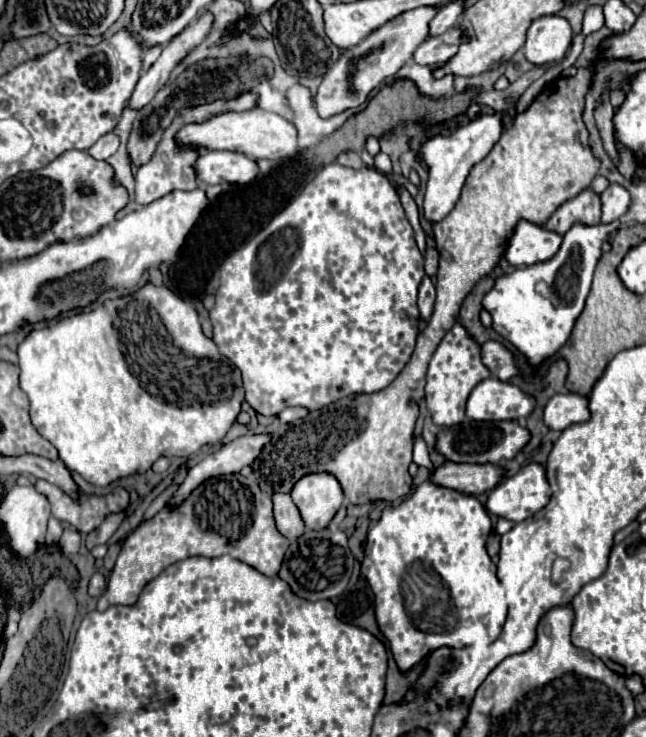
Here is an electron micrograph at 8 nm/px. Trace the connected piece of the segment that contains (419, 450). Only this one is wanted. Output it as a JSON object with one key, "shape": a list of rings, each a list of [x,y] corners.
{"shape":[[[417,437],[417,439],[415,439],[413,457],[419,459],[419,465],[429,465],[429,469],[433,469],[433,463],[431,463],[431,459],[429,459],[429,449],[427,449],[427,443],[423,441],[423,437]]]}

